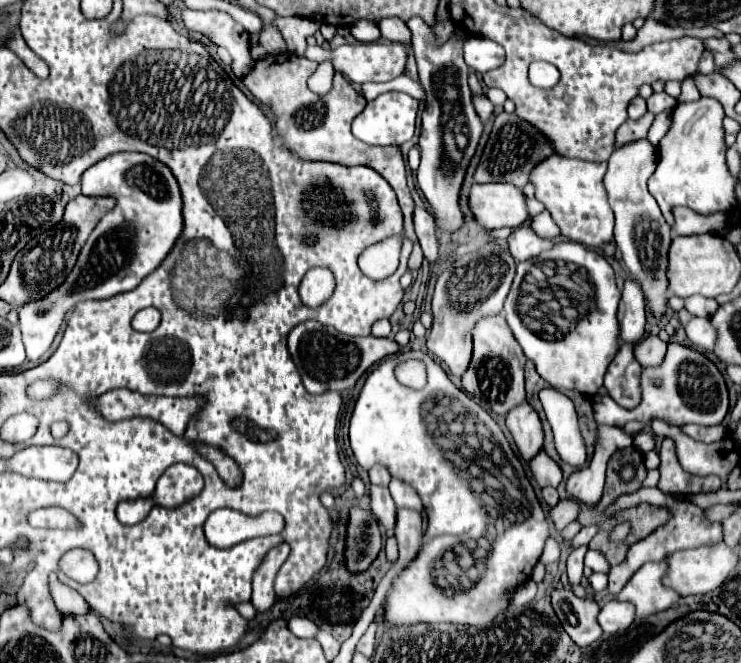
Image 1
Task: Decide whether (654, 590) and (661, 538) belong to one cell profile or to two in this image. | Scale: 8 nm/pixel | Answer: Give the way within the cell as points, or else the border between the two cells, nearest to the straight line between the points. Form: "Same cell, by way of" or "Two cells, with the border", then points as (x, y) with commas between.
Two cells, with the border (614, 597), (625, 587), (631, 576), (639, 568), (643, 567), (643, 564), (660, 562), (666, 559)

